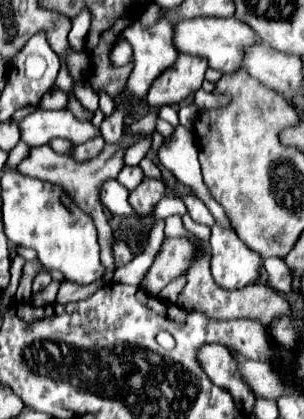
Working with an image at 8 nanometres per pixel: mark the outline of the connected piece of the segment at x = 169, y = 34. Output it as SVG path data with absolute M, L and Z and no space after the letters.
M159 20L151 28L141 28L139 24L131 24L123 32L123 36L131 42L133 60L135 60L135 68L133 68L133 72L131 72L129 80L127 80L127 92L135 102L143 102L143 98L147 96L147 90L151 88L153 80L157 76L161 76L161 72L165 72L177 60L177 50L173 46L173 24L169 24L167 20Z

